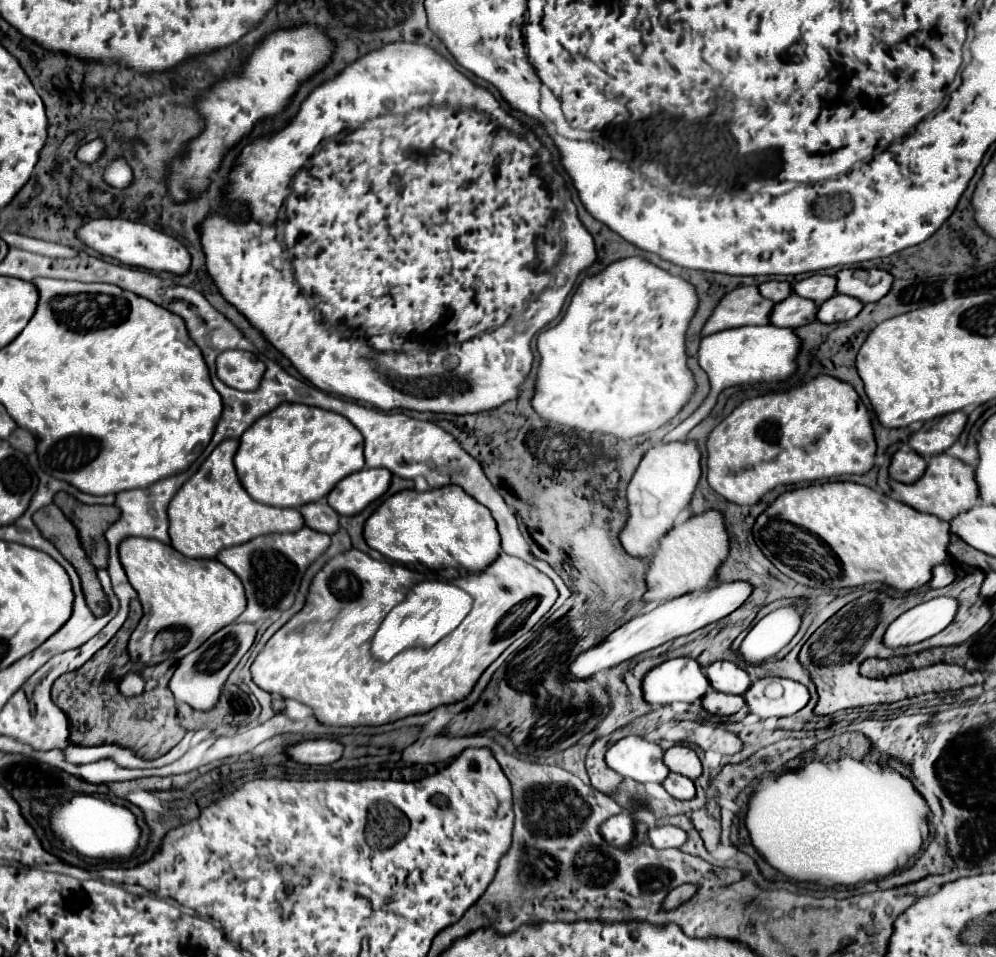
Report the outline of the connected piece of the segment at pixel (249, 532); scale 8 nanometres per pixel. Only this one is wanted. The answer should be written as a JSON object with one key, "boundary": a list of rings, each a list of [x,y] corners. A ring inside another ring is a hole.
{"boundary":[[[222,440],[222,444],[214,448],[214,452],[202,462],[198,472],[190,476],[190,480],[186,480],[186,484],[170,502],[170,544],[188,558],[216,558],[220,550],[244,544],[260,534],[296,532],[304,526],[302,514],[298,510],[266,506],[248,496],[236,476],[236,450],[238,440]]]}

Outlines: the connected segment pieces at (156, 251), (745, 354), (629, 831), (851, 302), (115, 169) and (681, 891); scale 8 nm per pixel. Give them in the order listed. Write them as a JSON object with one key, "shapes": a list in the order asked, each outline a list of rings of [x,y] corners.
{"shapes":[[[[98,218],[84,224],[78,230],[78,238],[92,250],[116,258],[128,266],[136,266],[152,272],[172,272],[172,274],[186,274],[190,268],[190,254],[176,238],[160,230],[154,230],[142,222],[132,222],[124,218]]],[[[772,324],[742,326],[702,338],[698,348],[698,364],[710,378],[710,394],[706,398],[718,398],[718,394],[730,386],[774,382],[790,376],[796,368],[794,360],[798,354],[798,346],[800,340],[790,328],[778,328]]],[[[616,814],[600,828],[602,838],[614,848],[624,848],[634,840],[634,818],[630,814]]],[[[836,294],[818,306],[816,320],[824,322],[824,324],[846,322],[846,320],[852,320],[860,310],[862,310],[860,300],[854,300],[854,298],[844,296],[844,294]]],[[[120,158],[116,162],[112,162],[106,172],[104,172],[104,180],[114,186],[114,188],[126,188],[132,182],[132,170],[130,166]]],[[[682,884],[682,886],[678,886],[678,888],[674,888],[668,896],[666,896],[666,900],[662,902],[662,908],[666,908],[666,910],[674,910],[674,908],[678,908],[680,904],[684,904],[686,900],[690,900],[692,896],[694,896],[694,884]]]]}

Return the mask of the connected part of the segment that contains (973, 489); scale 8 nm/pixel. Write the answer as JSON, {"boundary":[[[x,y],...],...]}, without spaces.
{"boundary":[[[942,452],[938,456],[932,456],[928,460],[928,468],[924,472],[924,476],[914,482],[914,484],[902,484],[902,482],[894,482],[888,480],[890,488],[900,496],[900,500],[912,508],[916,508],[918,512],[926,512],[926,514],[934,514],[942,520],[952,520],[954,516],[974,508],[976,504],[980,504],[980,494],[978,494],[978,484],[974,480],[974,466],[950,456],[948,452]]]}

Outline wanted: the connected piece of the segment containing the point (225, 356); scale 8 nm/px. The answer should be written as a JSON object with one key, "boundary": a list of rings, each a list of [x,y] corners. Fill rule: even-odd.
{"boundary":[[[228,350],[218,354],[216,374],[230,388],[254,390],[262,380],[264,364],[252,352]]]}

